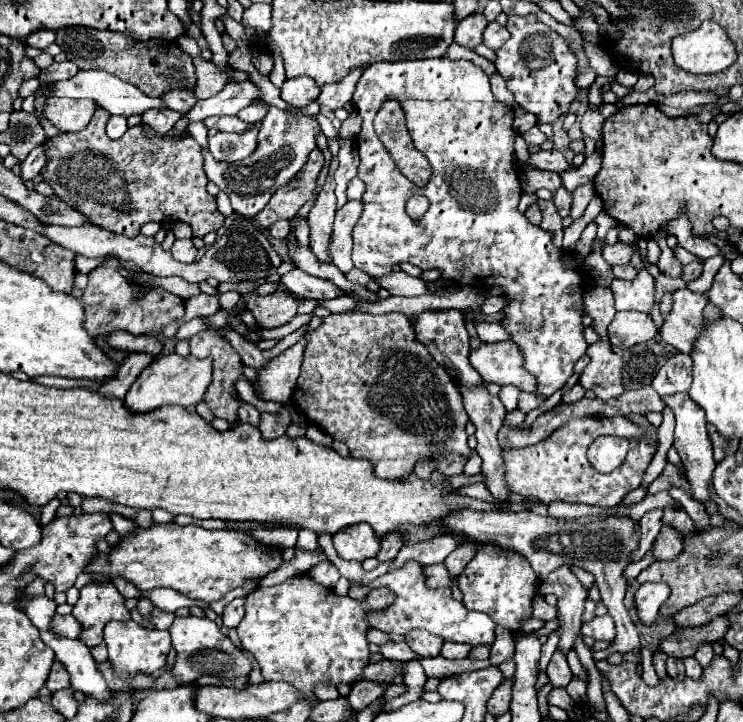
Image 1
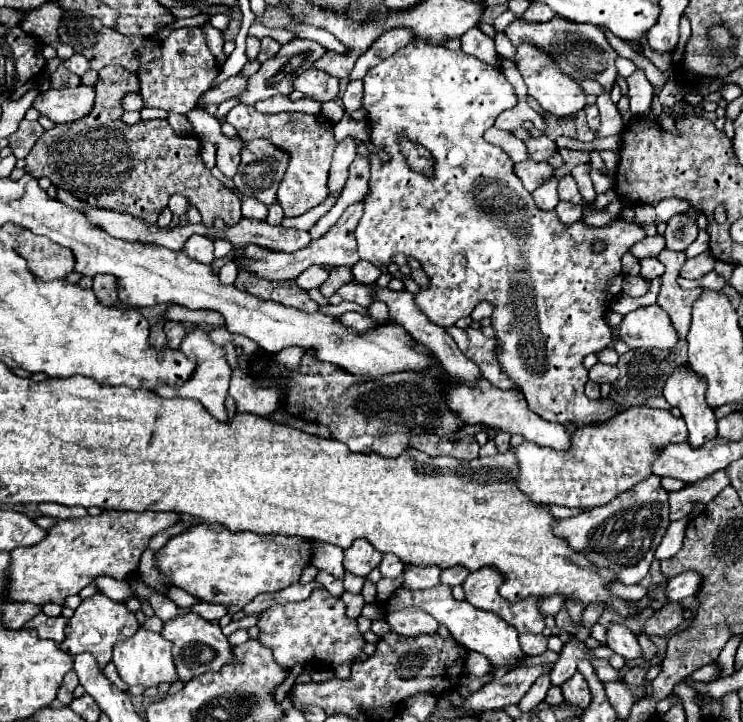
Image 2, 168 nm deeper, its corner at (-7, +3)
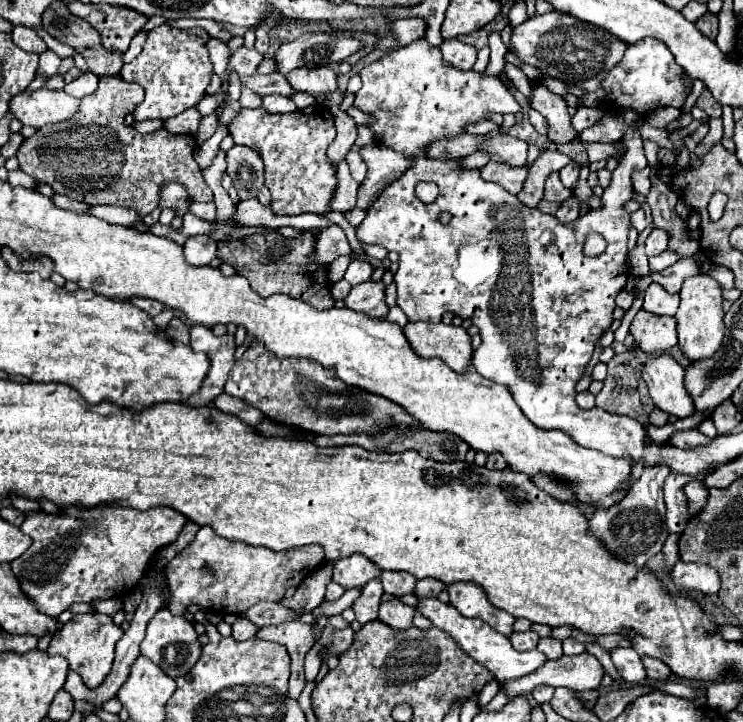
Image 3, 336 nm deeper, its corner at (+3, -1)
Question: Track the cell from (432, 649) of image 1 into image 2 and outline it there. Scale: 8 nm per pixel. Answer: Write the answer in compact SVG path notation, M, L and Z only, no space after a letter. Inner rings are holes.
M395 611L395 615L387 615L387 623L391 631L399 635L433 635L437 633L437 623L425 611Z

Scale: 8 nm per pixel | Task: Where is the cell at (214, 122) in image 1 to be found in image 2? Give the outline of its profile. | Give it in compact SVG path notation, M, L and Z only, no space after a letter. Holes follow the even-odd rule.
M235 105L227 113L225 121L233 125L237 129L237 135L245 141L267 137L275 145L291 153L285 179L281 181L279 191L277 191L277 199L279 199L279 205L283 207L285 217L303 215L305 211L309 211L311 207L327 199L327 175L329 175L333 151L337 147L331 125L321 125L313 115L305 115L305 113L265 115L265 113L255 111L255 107L243 107L243 105Z

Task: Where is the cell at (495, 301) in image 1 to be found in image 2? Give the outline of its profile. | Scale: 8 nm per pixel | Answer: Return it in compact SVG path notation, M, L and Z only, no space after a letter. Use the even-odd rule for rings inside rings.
M483 301L483 303L479 303L479 305L473 309L471 319L473 319L473 321L481 321L483 317L491 317L491 313L493 313L493 303Z

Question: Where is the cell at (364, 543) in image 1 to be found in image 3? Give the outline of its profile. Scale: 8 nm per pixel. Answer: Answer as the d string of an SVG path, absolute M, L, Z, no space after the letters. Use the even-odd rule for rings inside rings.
M349 555L349 559L339 559L333 569L333 581L343 589L361 589L379 575L381 571L377 571L377 567L373 567L373 563L369 563L369 559L363 555Z

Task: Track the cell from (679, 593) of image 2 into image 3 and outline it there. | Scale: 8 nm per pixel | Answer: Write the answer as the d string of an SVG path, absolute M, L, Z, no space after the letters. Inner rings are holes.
M677 561L673 567L673 581L679 589L695 589L707 595L715 595L721 587L719 571L705 563Z

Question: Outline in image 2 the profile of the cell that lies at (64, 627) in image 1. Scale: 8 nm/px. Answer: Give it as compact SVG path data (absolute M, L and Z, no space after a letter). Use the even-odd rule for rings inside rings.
M43 611L37 613L25 627L33 627L37 629L41 639L53 639L55 643L63 643L65 641L65 627L67 627L69 619L59 615L59 617L47 617Z

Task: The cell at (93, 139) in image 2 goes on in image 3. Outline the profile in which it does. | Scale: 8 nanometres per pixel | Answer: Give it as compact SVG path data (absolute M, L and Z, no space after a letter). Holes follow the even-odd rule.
M99 77L99 81L99 91L83 97L79 111L69 121L45 125L43 129L37 129L33 137L21 143L17 151L19 169L35 177L39 183L51 185L55 193L89 205L119 205L135 209L141 217L149 215L159 205L161 185L169 181L185 185L193 201L213 201L213 191L207 187L201 169L193 159L193 145L197 149L197 141L193 141L191 135L170 134L164 128L145 135L138 133L133 127L125 125L125 115L129 115L129 111L133 111L137 103L143 101L143 87L139 83L127 83L121 77ZM97 97L103 101L103 119L97 115Z

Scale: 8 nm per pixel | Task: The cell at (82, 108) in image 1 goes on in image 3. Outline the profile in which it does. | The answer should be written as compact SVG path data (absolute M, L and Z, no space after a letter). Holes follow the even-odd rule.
M41 89L41 91L21 91L9 101L11 113L23 123L35 129L47 123L67 121L75 115L79 107L79 99L67 95L57 89Z

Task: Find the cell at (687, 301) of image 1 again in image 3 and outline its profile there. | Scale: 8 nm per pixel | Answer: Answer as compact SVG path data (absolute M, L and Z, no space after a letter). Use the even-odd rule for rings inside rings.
M651 283L645 291L645 301L643 309L655 315L675 315L679 307L679 297L669 295L659 283Z

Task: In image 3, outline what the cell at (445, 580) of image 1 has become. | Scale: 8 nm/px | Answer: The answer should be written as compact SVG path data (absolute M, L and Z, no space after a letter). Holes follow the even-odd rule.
M383 571L381 573L381 585L383 585L383 591L387 595L393 595L393 597L401 597L401 595L407 595L407 593L413 593L413 587L415 587L415 581L413 575L401 571Z

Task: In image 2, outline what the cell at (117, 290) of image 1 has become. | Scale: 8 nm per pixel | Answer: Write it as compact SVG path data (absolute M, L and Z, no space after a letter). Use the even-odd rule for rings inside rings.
M95 275L93 277L93 291L95 291L97 299L101 303L105 303L105 307L117 307L119 305L117 277L113 277L113 275Z

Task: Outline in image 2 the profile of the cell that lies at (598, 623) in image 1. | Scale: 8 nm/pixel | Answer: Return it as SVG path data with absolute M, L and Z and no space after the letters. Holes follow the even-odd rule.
M609 623L607 647L611 647L617 655L623 655L625 659L637 659L643 655L635 633L629 631L623 623Z

